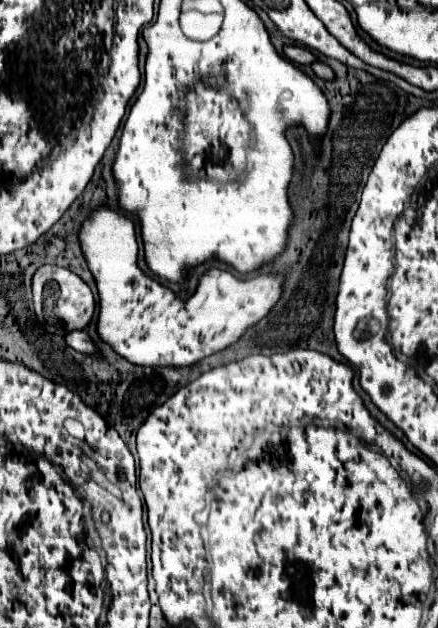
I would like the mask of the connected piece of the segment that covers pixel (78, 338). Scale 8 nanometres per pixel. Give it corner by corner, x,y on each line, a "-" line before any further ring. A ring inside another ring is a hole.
75,330
75,332
69,332
67,336
65,336
65,342
71,346
71,348
75,348
77,352
83,352
83,354
97,354
97,348
95,348
95,344
91,342
91,336
83,330

